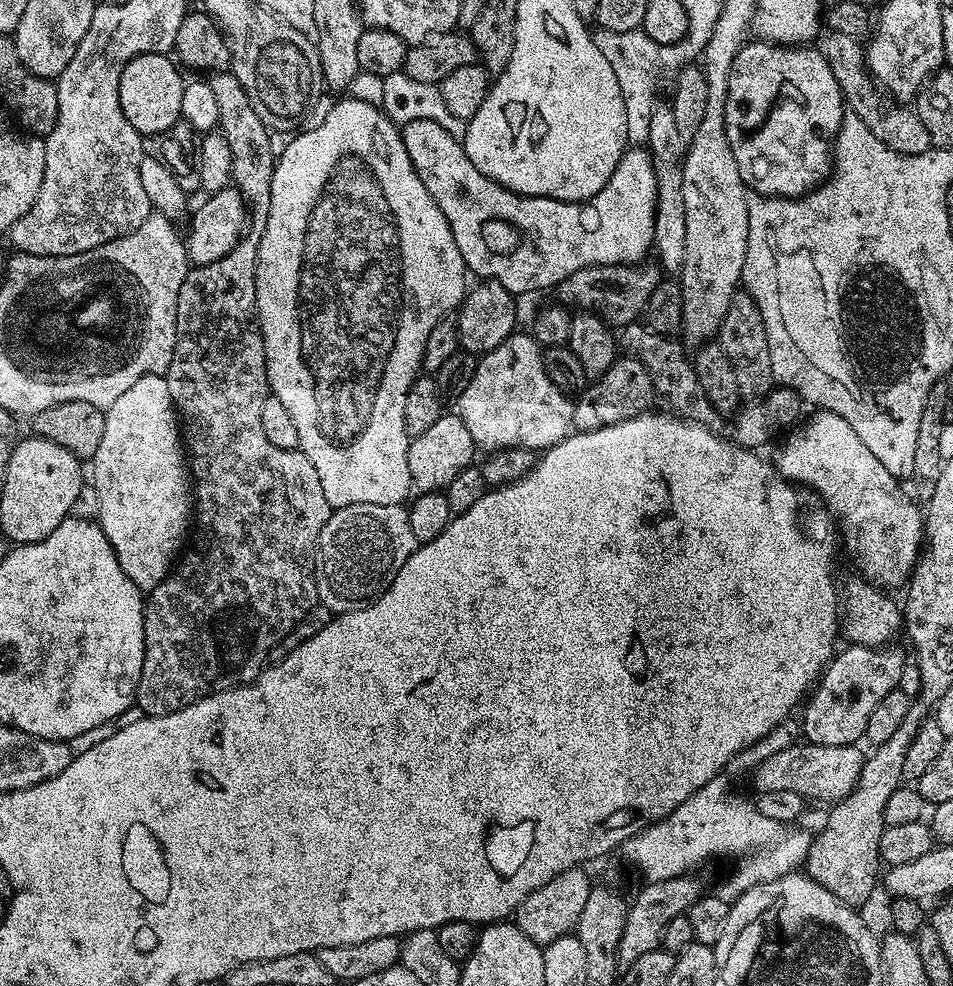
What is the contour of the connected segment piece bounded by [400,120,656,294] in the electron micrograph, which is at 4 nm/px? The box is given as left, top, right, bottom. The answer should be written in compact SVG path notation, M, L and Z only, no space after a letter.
M407 121L400 128L400 137L418 178L422 178L422 186L426 186L430 198L438 202L438 210L442 210L442 214L446 214L446 222L450 222L465 269L480 280L498 282L513 294L536 292L539 288L552 290L567 276L574 274L574 270L599 264L639 264L647 257L644 256L647 252L653 251L656 175L652 156L643 147L632 146L625 151L614 174L610 174L610 182L606 182L594 198L569 202L541 196L520 196L486 178L486 174L470 162L463 143L452 138L437 122Z

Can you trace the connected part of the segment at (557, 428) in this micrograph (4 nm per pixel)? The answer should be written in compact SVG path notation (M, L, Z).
M513 334L507 336L497 348L483 353L477 359L470 382L454 400L455 415L466 422L466 430L470 430L470 438L476 443L477 449L485 453L497 452L503 448L547 450L569 435L574 400L569 393L558 390L558 386L550 382L542 366L543 357L541 345L536 343L531 334Z

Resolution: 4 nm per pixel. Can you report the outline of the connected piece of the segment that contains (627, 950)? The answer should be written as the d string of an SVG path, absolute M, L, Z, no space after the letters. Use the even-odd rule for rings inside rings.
M685 874L676 876L673 880L654 880L645 883L643 885L645 888L636 897L631 897L628 913L626 914L626 926L622 926L622 942L618 942L617 965L627 966L632 964L638 958L642 958L642 954L650 954L661 947L664 931L666 930L666 922L670 922L670 918L678 918L685 915L693 902L702 895L702 888L700 888L699 882L691 880L692 878L691 875Z

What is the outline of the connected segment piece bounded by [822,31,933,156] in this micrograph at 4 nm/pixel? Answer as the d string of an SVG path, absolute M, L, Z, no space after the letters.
M829 31L827 35L823 37L825 40L824 44L822 43L822 51L830 70L834 70L834 78L838 82L851 115L862 118L862 122L870 126L870 134L874 134L874 138L882 138L882 142L886 142L890 150L898 150L898 154L917 156L933 147L930 130L922 126L922 118L915 110L908 109L907 112L904 109L907 107L897 106L882 95L881 89L868 70L865 45L850 34Z

